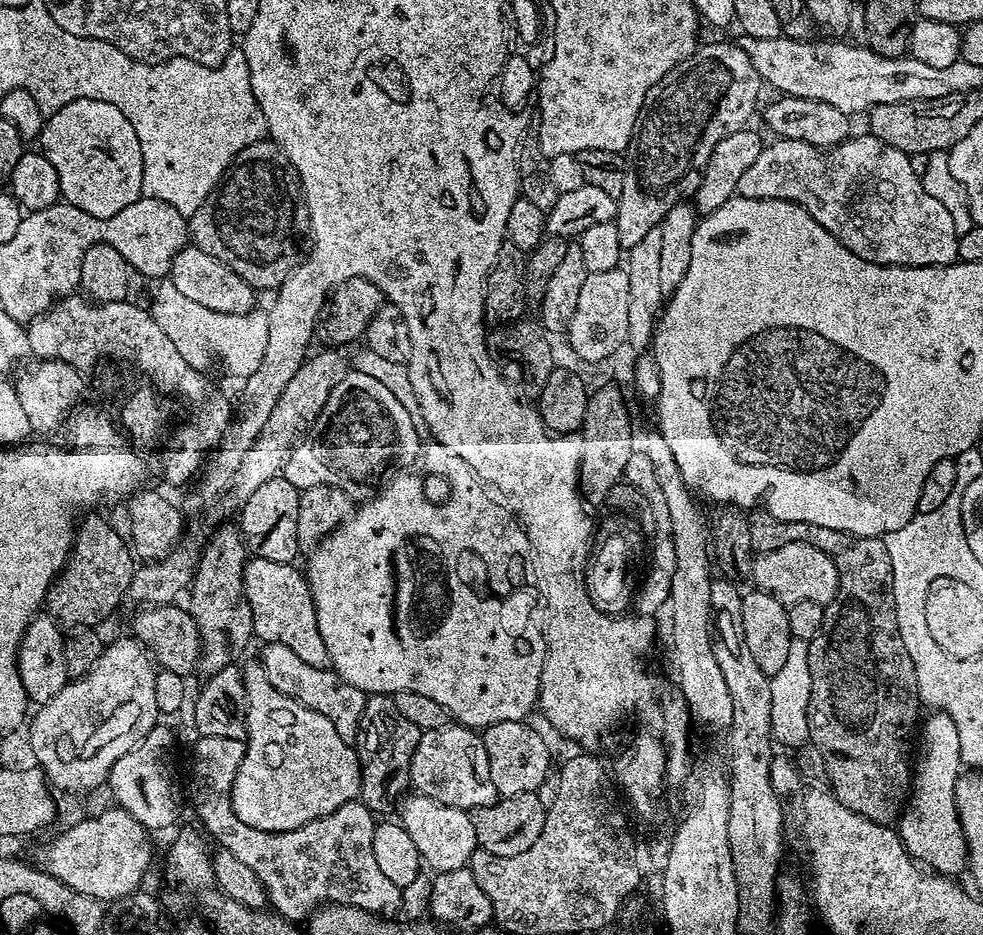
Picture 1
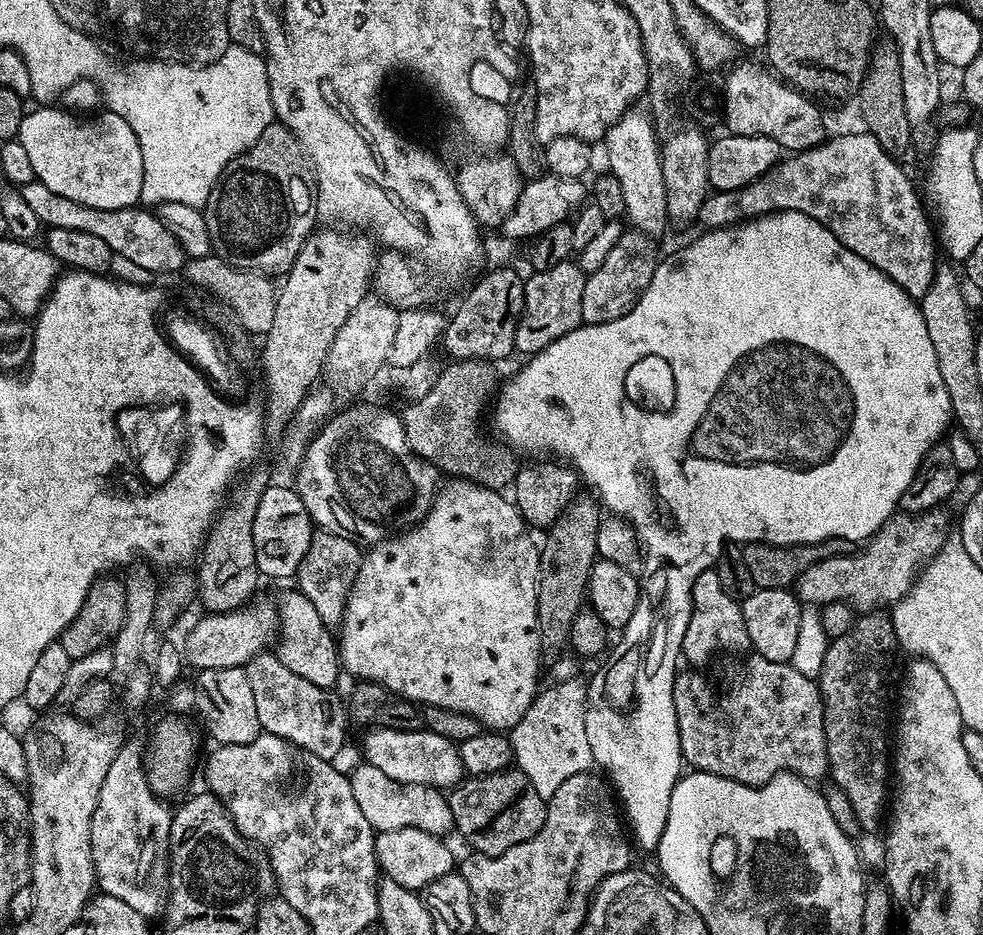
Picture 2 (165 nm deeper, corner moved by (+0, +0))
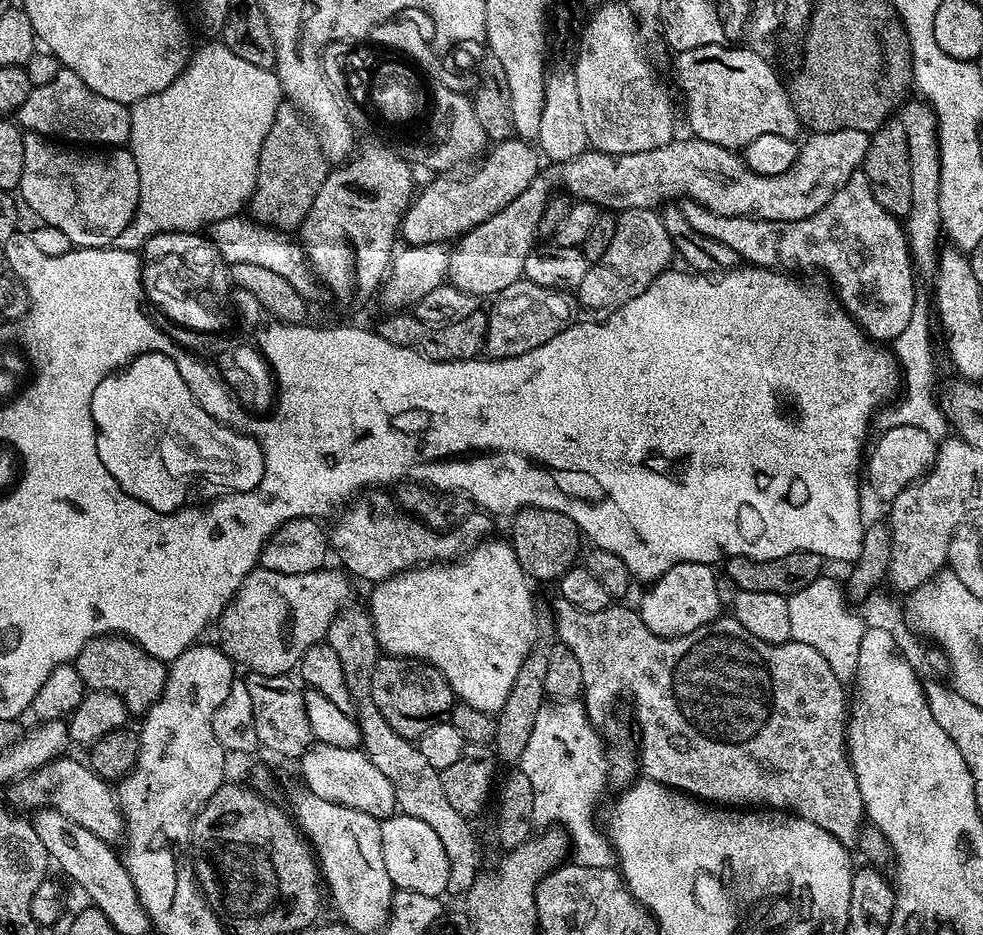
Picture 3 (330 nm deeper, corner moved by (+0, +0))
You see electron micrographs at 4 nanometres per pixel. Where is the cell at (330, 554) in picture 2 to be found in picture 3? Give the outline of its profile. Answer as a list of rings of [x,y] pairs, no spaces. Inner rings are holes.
[[[342,610],[330,624],[326,642],[338,654],[342,661],[342,670],[346,673],[346,684],[350,686],[350,694],[356,702],[356,722],[360,725],[360,742],[362,750],[390,778],[396,795],[396,807],[410,818],[418,818],[438,834],[442,841],[442,850],[446,850],[446,858],[450,862],[450,878],[448,892],[463,897],[474,886],[476,876],[482,870],[480,864],[480,844],[476,841],[476,832],[472,829],[473,821],[464,816],[454,806],[450,806],[450,798],[446,798],[446,790],[442,790],[440,769],[430,766],[419,747],[409,737],[398,734],[386,718],[382,718],[382,710],[374,702],[374,670],[382,659],[382,649],[376,640],[376,631],[372,625],[371,615],[364,612],[348,612]]]

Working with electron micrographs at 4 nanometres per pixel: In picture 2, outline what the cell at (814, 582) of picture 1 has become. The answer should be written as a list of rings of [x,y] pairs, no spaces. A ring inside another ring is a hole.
[[[929,510],[915,514],[893,514],[863,545],[861,552],[849,551],[843,556],[828,556],[825,560],[814,562],[809,568],[801,572],[794,581],[794,591],[801,601],[808,606],[823,606],[839,604],[841,602],[851,606],[857,613],[868,614],[880,603],[895,605],[912,588],[916,577],[924,570],[924,565],[944,547],[948,537],[948,516],[942,510]]]

